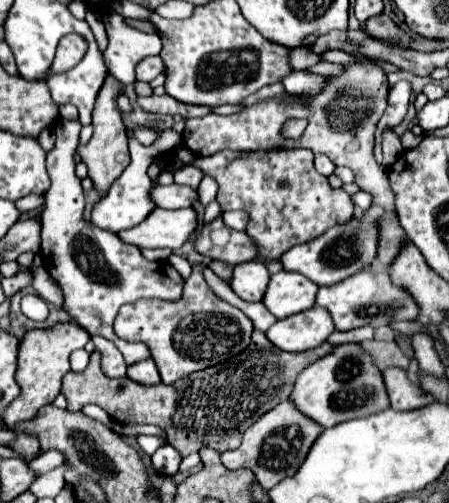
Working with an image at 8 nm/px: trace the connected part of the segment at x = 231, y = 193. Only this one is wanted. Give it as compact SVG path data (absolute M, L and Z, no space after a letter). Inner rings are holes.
M308 149L288 151L220 151L210 157L196 157L194 163L218 183L222 211L242 209L250 215L246 233L256 243L258 259L280 259L284 251L322 235L328 227L342 225L352 217L352 199L344 189L332 189L328 177L314 169L314 155Z

